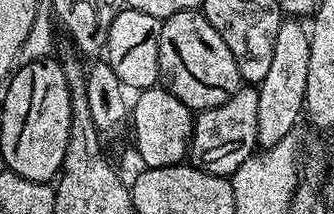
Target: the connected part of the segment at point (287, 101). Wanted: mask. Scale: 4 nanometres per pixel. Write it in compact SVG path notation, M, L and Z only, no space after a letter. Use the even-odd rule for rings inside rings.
M284 19L279 24L277 43L273 47L273 64L257 88L257 139L264 150L272 149L289 135L304 116L309 79L309 47L311 39L306 24L299 19Z

